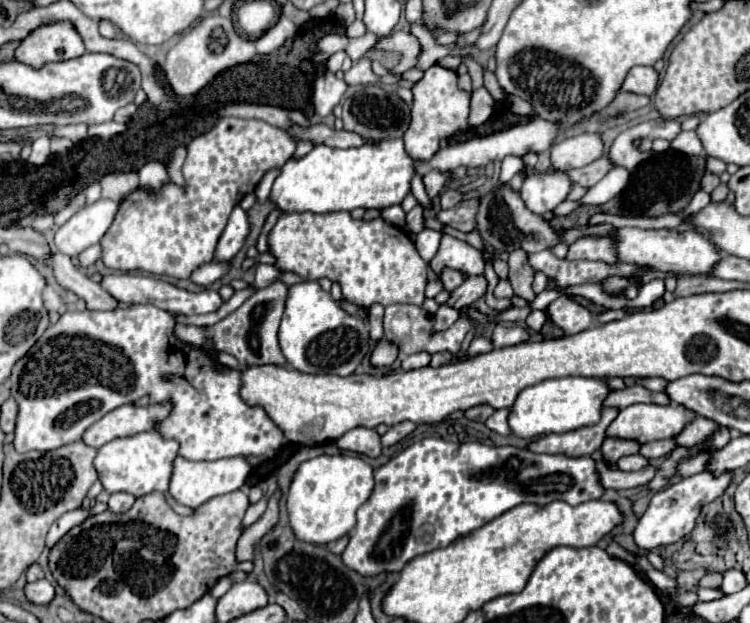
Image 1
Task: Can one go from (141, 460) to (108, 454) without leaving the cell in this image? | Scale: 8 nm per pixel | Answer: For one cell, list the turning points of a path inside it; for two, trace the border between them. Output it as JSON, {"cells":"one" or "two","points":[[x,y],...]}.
{"cells":"one","points":[[125,457]]}

